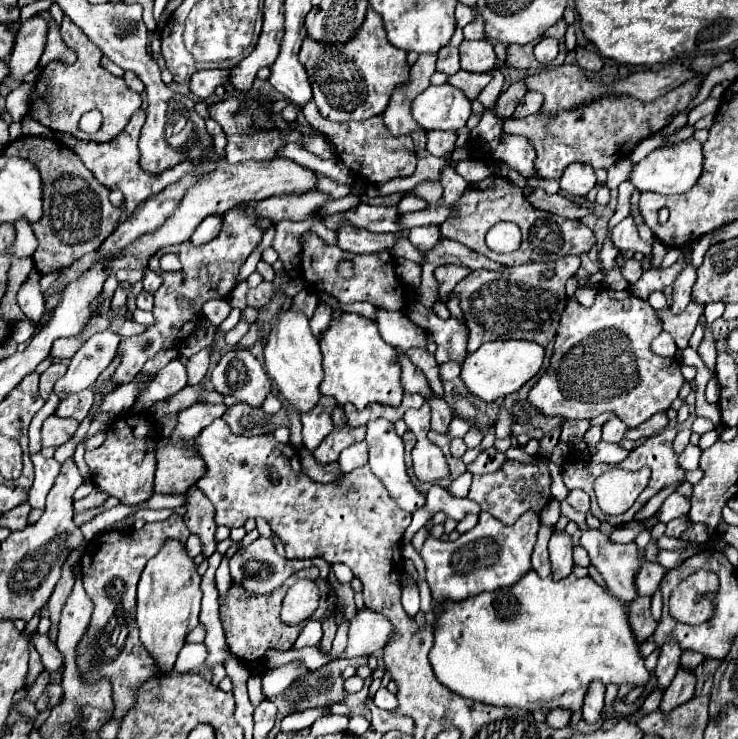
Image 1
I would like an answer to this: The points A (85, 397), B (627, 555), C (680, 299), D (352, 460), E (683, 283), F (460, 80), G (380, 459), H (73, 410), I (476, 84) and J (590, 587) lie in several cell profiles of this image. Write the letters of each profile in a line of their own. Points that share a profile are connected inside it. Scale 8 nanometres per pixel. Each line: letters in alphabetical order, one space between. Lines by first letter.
A H
B
C E
D
F I
G
J

